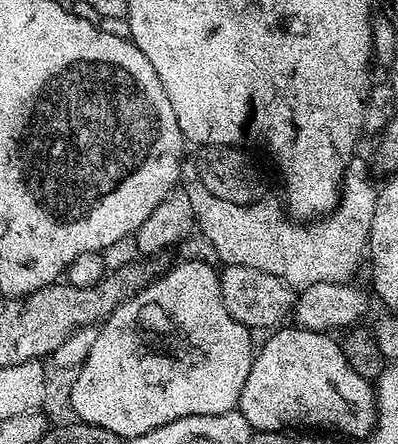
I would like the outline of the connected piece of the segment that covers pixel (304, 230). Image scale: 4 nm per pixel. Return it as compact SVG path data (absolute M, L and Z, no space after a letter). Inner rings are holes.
M362 155L349 159L349 167L345 167L345 175L339 195L339 204L332 213L326 217L310 223L296 223L285 216L284 210L270 205L262 199L250 205L229 203L229 199L217 199L209 187L205 187L200 166L184 160L181 170L181 188L185 195L189 195L189 203L193 206L193 215L198 232L203 232L205 240L211 244L211 249L220 257L223 265L240 265L241 267L254 267L257 271L265 271L265 275L277 275L286 285L296 291L307 289L313 283L347 283L356 276L358 267L365 261L365 254L369 249L371 240L371 220L375 210L377 185L371 182L373 165Z

